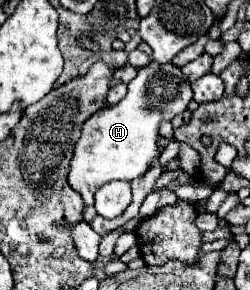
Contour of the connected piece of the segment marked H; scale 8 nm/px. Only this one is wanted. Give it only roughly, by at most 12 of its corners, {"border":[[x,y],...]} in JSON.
{"border":[[173,63],[137,71],[81,127],[69,185],[93,205],[161,157],[159,125],[187,111]]}

